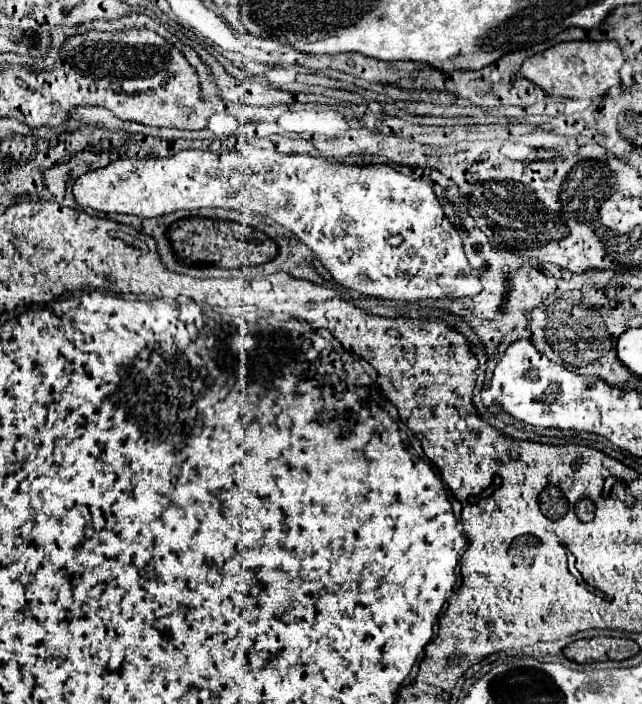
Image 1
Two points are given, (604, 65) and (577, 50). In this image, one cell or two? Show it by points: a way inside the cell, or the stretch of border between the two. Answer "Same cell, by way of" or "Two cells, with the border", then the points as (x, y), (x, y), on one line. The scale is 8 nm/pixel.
Same cell, by way of (592, 61)

